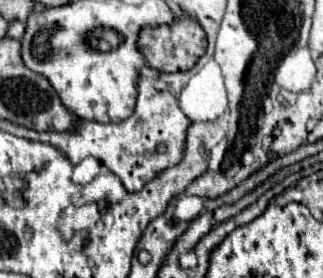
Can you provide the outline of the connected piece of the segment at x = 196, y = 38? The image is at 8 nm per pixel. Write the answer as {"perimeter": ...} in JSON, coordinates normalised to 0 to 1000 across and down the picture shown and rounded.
{"perimeter":[[[567,58],[567,65],[542,65],[536,86],[437,101],[430,137],[424,137],[424,173],[449,201],[467,245],[492,259],[567,259],[567,252],[598,245],[610,216],[635,194],[641,129],[598,58]]]}

